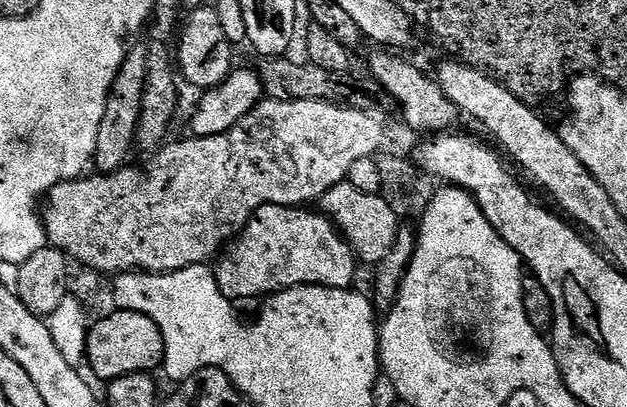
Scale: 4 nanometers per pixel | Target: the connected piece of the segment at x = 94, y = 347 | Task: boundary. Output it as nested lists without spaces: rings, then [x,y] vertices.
[[[112,309],[99,323],[90,327],[87,340],[86,365],[99,378],[112,380],[129,373],[154,371],[163,360],[162,332],[147,315],[141,312]]]

